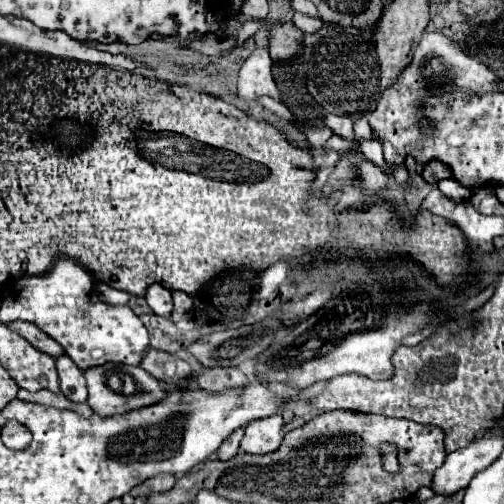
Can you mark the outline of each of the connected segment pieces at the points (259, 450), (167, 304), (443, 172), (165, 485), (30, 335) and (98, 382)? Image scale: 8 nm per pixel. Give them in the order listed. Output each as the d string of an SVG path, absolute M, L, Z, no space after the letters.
M279 414L249 422L241 442L241 450L251 454L267 454L271 450L277 450L283 440L283 428L285 420Z
M159 282L151 284L147 288L145 300L149 304L149 308L159 314L159 316L169 316L173 310L173 300L171 300L171 290L167 290L165 286L161 286Z
M431 162L431 164L425 166L425 170L423 170L421 176L423 176L423 180L435 184L435 182L439 182L443 178L451 178L451 170L447 166L443 166L441 162Z
M159 474L159 476L153 476L145 482L141 482L139 486L135 486L131 490L131 494L137 498L137 496L149 496L149 494L155 494L155 492L167 492L171 490L175 484L175 476L173 474Z
M15 320L15 322L5 322L5 326L9 328L11 326L11 330L15 332L15 334L19 334L19 336L23 336L29 344L33 344L35 348L39 348L39 350L43 350L43 352L47 352L49 356L55 356L55 354L63 354L63 348L51 338L51 336L47 336L43 330L39 330L37 326L33 326L31 322L27 324L27 322L21 322L21 320Z
M107 362L107 364L91 366L91 368L83 370L83 376L87 380L87 390L89 390L87 404L99 416L123 414L123 412L139 408L139 406L149 406L151 402L159 402L159 398L163 398L163 394L165 394L161 384L139 366Z

